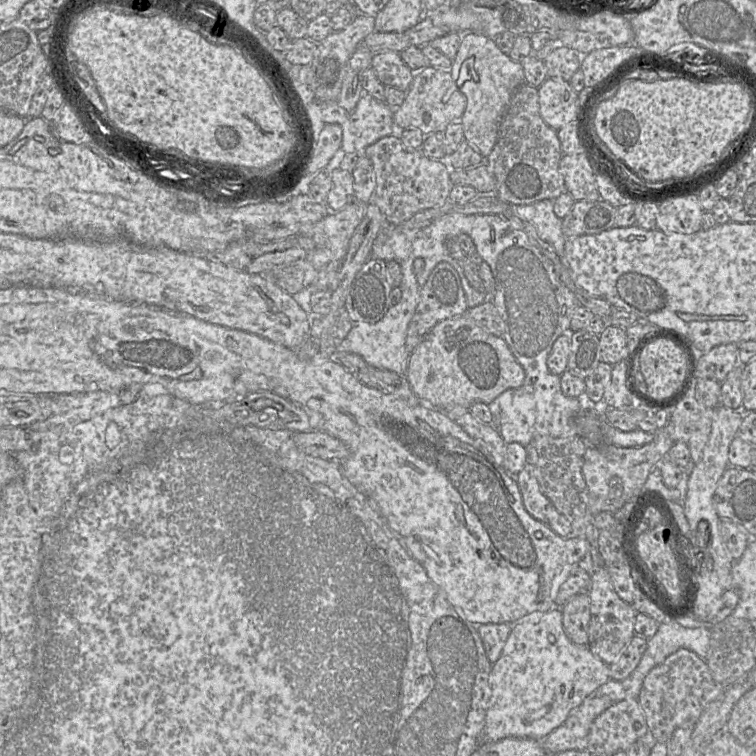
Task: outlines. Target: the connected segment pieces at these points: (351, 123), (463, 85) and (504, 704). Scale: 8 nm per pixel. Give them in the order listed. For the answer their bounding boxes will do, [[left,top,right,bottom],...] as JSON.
[[339,94,403,154],[450,32,525,158],[485,607,609,741]]

